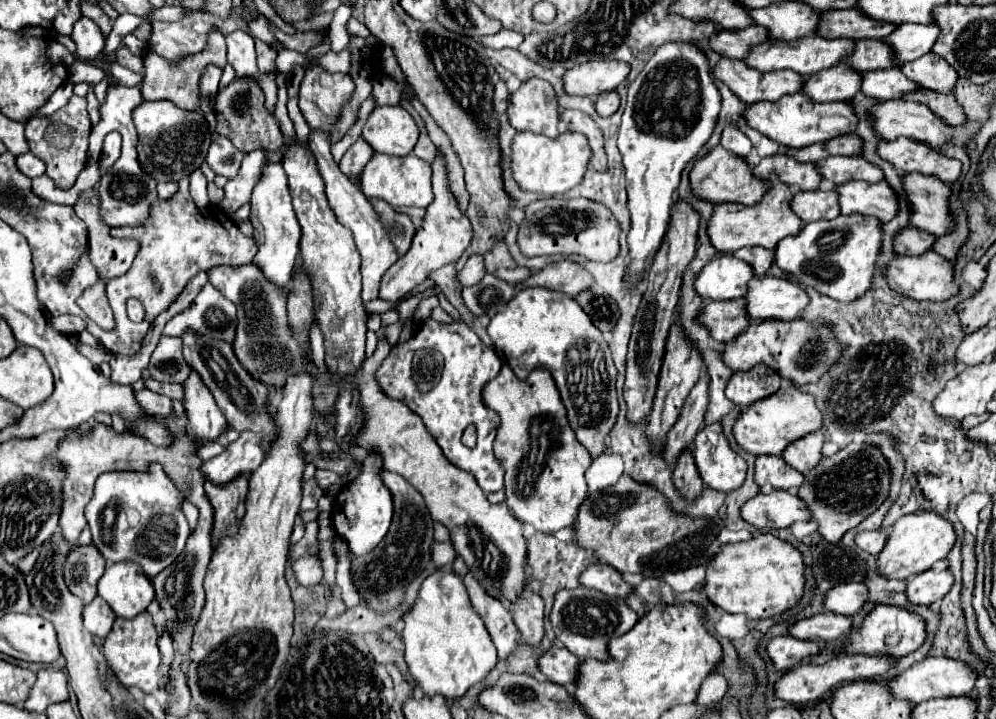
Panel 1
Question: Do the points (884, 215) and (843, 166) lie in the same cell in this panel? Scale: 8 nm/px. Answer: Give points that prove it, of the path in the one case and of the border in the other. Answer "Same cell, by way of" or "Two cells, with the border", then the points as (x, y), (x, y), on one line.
Two cells, with the border (834, 185), (841, 185), (842, 183), (847, 183), (853, 180), (867, 181), (868, 183), (879, 183), (883, 180)

